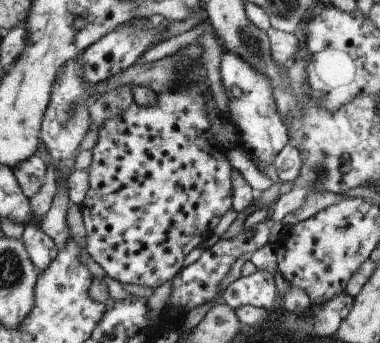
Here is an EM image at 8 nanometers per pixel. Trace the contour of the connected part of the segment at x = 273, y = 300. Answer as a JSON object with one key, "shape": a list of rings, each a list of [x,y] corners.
{"shape":[[[257,270],[256,273],[239,277],[227,285],[221,296],[233,311],[242,306],[253,306],[260,311],[273,311],[281,306],[273,277],[265,270]]]}

